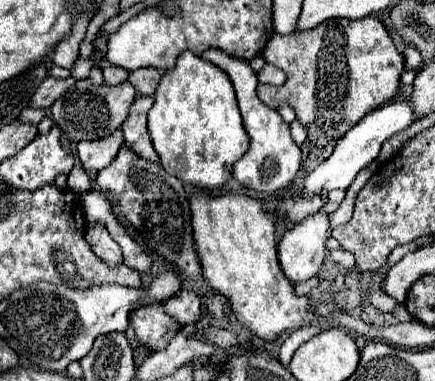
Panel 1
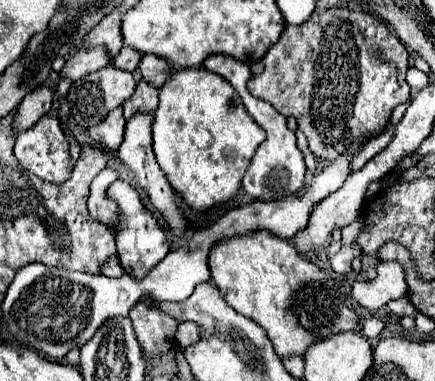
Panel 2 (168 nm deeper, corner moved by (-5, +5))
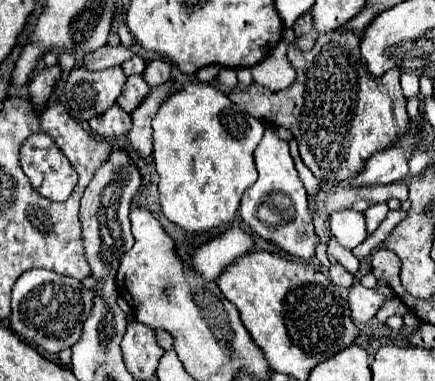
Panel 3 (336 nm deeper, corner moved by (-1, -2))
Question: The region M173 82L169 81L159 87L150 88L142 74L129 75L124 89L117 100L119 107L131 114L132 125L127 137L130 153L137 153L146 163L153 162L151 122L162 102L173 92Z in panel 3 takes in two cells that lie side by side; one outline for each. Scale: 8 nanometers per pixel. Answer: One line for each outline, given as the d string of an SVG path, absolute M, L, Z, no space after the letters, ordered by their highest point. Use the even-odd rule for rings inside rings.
M142 74L129 75L126 78L124 89L117 100L119 107L132 114L135 109L148 98L151 88L146 84Z
M169 81L159 87L151 88L148 98L131 114L132 125L127 137L130 143L130 153L137 153L146 163L153 162L151 151L153 148L151 122L156 112L160 110L162 102L173 92L173 82Z

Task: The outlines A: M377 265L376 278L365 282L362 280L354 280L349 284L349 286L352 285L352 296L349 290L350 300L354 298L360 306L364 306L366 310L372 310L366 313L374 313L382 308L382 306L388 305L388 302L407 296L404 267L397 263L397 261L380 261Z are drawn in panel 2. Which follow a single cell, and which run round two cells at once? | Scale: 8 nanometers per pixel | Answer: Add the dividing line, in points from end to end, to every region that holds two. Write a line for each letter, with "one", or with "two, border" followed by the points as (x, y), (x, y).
A: one

